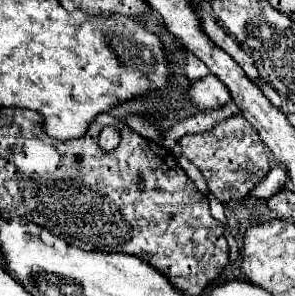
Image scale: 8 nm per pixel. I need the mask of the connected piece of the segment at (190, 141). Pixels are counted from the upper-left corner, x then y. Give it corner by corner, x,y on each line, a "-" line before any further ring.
233,115
203,133
189,133
181,137
179,143
183,155
203,173
209,191
221,203
241,201
269,173
265,145
261,143
253,125
247,119
243,119
243,115

